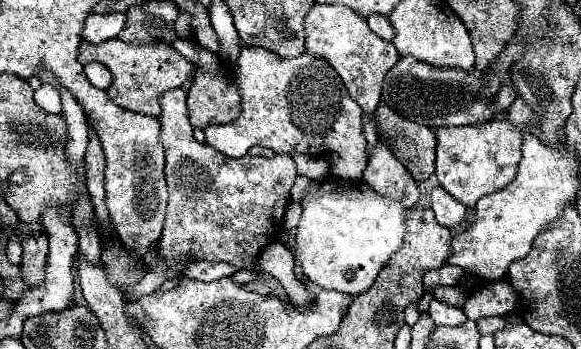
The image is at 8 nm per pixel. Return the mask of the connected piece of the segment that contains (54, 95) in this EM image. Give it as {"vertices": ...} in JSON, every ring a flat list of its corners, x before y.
{"vertices":[[49,84,41,86,39,90,35,90,35,102,37,102,45,112,49,112,49,114,59,114,59,112,61,112,61,96,59,96,59,92,57,92,53,86,49,86]]}

